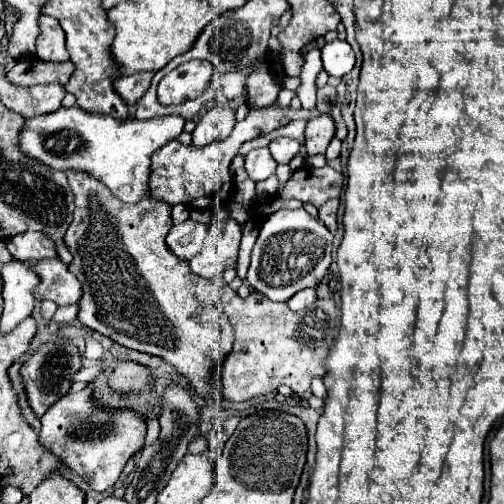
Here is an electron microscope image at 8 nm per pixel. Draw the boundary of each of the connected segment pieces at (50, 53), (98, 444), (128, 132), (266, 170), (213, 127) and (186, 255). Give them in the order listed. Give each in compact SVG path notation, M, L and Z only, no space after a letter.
M42 16L40 18L42 34L40 40L36 40L36 54L44 62L66 62L68 52L66 52L66 34L52 16Z
M90 386L54 402L42 416L40 430L40 442L80 474L96 492L104 492L114 486L128 458L144 446L144 436L146 424L138 414L128 410L108 414L92 402Z
M60 108L50 114L28 118L18 134L18 146L30 158L36 158L56 170L84 170L100 178L114 196L124 202L136 202L148 192L150 156L184 130L184 118L164 116L152 120L112 120L102 114L88 114L80 108Z
M256 148L246 154L246 172L254 182L266 180L276 172L276 160L272 158L268 148Z
M228 102L226 106L216 106L212 108L196 126L196 130L192 132L194 138L194 146L202 148L208 146L220 138L226 138L232 132L234 126L234 110L244 104L242 102Z
M186 220L182 224L174 224L166 236L166 244L180 260L190 260L202 250L206 238L206 224L196 220Z

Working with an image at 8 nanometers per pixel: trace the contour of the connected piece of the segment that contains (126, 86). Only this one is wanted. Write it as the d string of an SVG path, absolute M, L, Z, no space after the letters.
M138 72L132 76L120 76L114 82L114 88L130 106L134 106L136 100L142 98L144 92L148 90L152 76L154 76L154 72Z

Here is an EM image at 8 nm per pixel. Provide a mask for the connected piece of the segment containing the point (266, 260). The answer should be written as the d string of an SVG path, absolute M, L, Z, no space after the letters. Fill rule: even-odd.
M286 208L270 214L252 248L252 262L246 276L248 284L272 302L288 302L292 294L304 288L316 288L332 264L332 238L332 232L304 208ZM292 286L296 286L294 292Z

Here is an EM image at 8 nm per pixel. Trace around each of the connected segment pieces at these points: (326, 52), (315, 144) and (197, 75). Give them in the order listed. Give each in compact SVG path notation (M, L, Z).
M336 38L334 42L324 44L322 62L324 62L324 70L330 76L342 78L342 76L350 74L352 68L354 68L354 52L352 52L348 42Z
M320 114L312 120L308 120L306 142L304 142L308 156L324 154L332 138L334 138L334 120L330 114Z
M186 62L162 78L158 84L158 102L170 106L194 100L206 92L212 76L214 66L210 62Z

